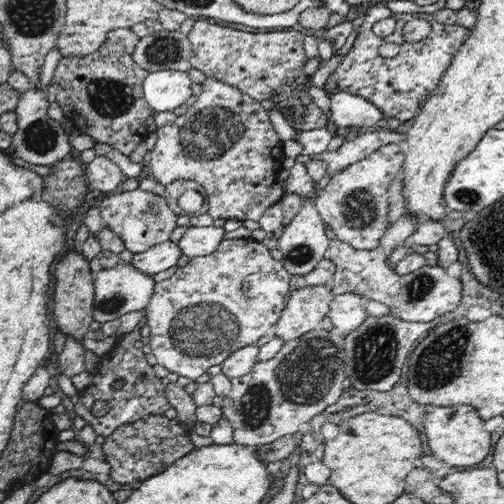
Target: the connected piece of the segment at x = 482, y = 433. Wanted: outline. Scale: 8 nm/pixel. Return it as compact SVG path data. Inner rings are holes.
M470 405L430 407L423 419L428 446L432 455L451 467L474 468L492 452L490 432L484 430L484 420Z

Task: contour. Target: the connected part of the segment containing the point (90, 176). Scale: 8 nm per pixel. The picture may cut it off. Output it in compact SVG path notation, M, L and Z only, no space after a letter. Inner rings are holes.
M100 155L91 162L83 164L87 185L101 193L114 190L125 177L122 170L108 157Z

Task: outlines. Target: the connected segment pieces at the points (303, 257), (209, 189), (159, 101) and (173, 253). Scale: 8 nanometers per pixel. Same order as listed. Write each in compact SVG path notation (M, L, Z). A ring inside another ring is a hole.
M308 194L302 198L302 206L298 214L284 226L284 233L278 239L276 246L282 252L282 263L291 275L304 275L314 270L318 262L322 261L328 250L330 240L326 235L326 225L315 207L314 195Z
M214 77L202 85L202 92L194 104L189 105L186 114L178 116L174 124L154 129L158 135L151 150L149 170L154 180L165 187L175 180L192 180L202 186L205 197L205 211L212 218L253 220L259 222L265 210L282 200L286 194L283 162L284 141L277 136L261 101L254 100L240 89L230 86Z
M181 70L149 72L143 80L145 101L157 112L173 111L192 96L192 83Z
M171 241L156 244L144 252L133 254L130 265L147 276L154 275L168 270L175 266L182 251L178 245Z

